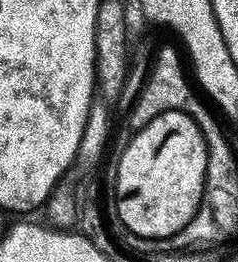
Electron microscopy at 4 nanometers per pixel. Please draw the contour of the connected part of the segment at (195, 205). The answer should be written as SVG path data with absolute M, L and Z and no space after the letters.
M164 112L159 114L159 118L151 118L151 122L147 122L147 126L136 129L132 133L133 137L129 140L129 145L121 152L121 157L117 160L117 191L115 197L117 200L117 218L122 220L122 226L127 232L133 232L135 235L141 236L143 239L155 239L163 242L169 236L175 235L179 230L183 230L188 223L200 213L205 195L205 171L207 170L208 150L205 145L203 134L199 130L199 126L185 112Z

